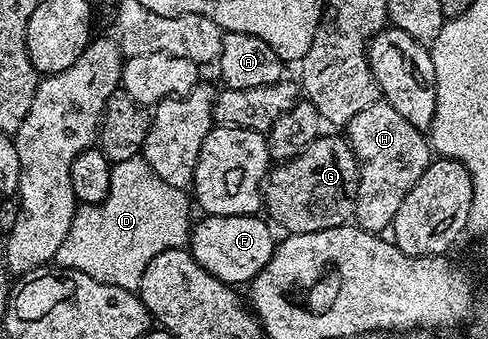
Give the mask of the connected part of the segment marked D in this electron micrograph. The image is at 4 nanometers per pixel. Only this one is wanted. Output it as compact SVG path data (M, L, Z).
M141 155L115 161L110 166L108 195L99 205L86 203L75 208L72 225L56 256L57 264L63 269L80 271L100 283L124 287L131 291L137 290L144 275L144 267L148 267L148 263L152 263L152 259L160 255L160 251L180 249L189 242L192 228L190 205L192 209L187 190L164 183L164 179L160 179L156 171L152 171L152 167Z

